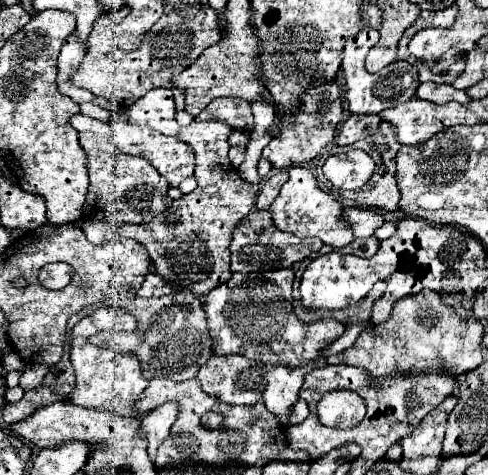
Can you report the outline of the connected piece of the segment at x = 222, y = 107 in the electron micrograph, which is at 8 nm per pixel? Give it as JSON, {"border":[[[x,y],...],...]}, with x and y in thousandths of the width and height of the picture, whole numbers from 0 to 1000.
{"border":[[[445,206],[422,223],[422,232],[402,244],[402,253],[455,253],[484,274],[516,274],[516,232],[512,219],[486,206]]]}

